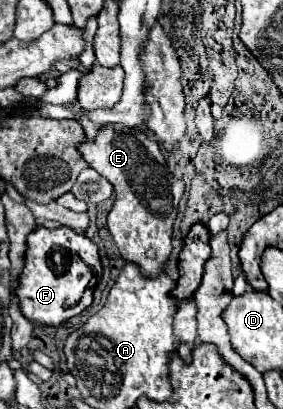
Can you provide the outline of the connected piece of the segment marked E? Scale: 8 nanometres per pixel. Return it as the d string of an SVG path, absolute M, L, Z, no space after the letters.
M104 124L94 142L86 138L78 144L78 152L90 168L114 186L116 200L108 214L108 230L122 258L136 262L148 276L164 270L172 250L172 224L184 192L184 182L176 180L168 170L158 142L146 130Z

